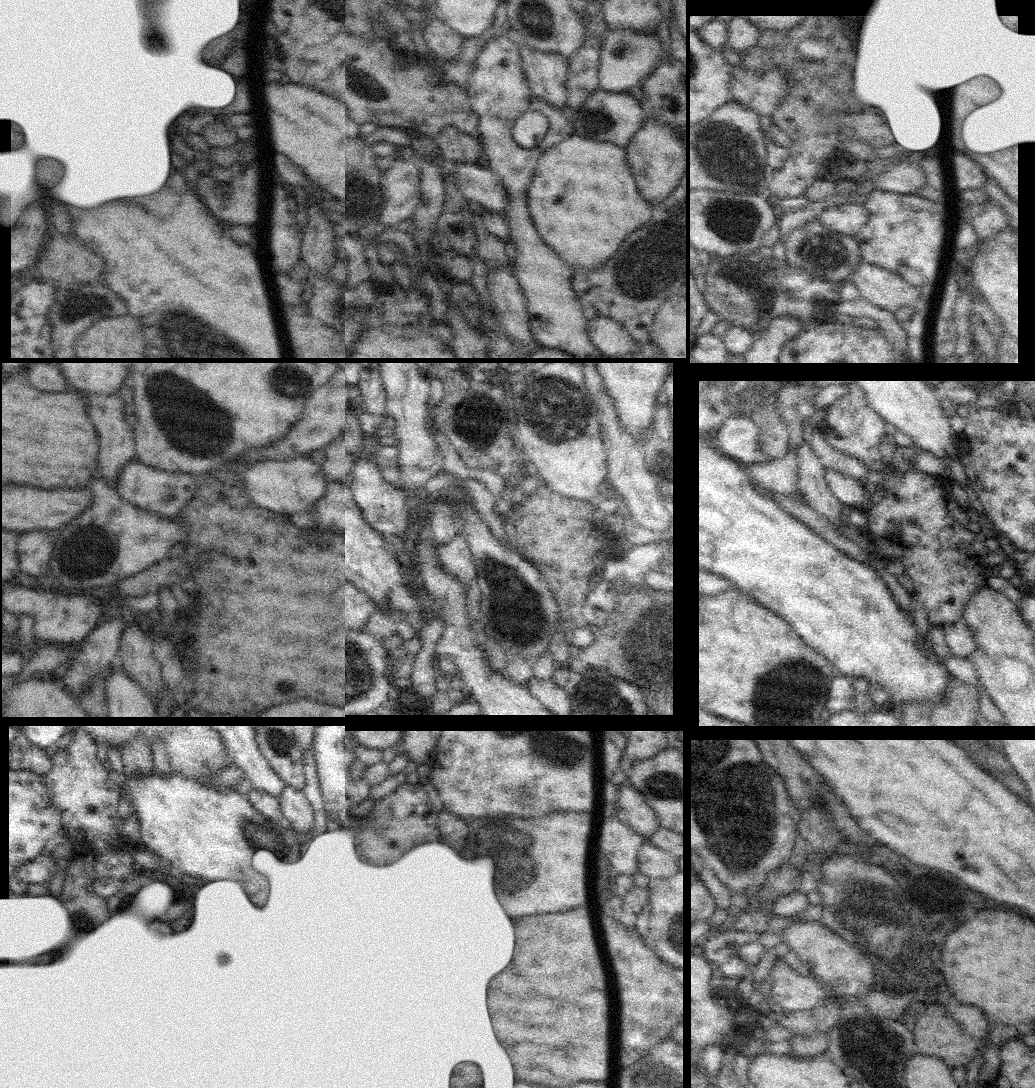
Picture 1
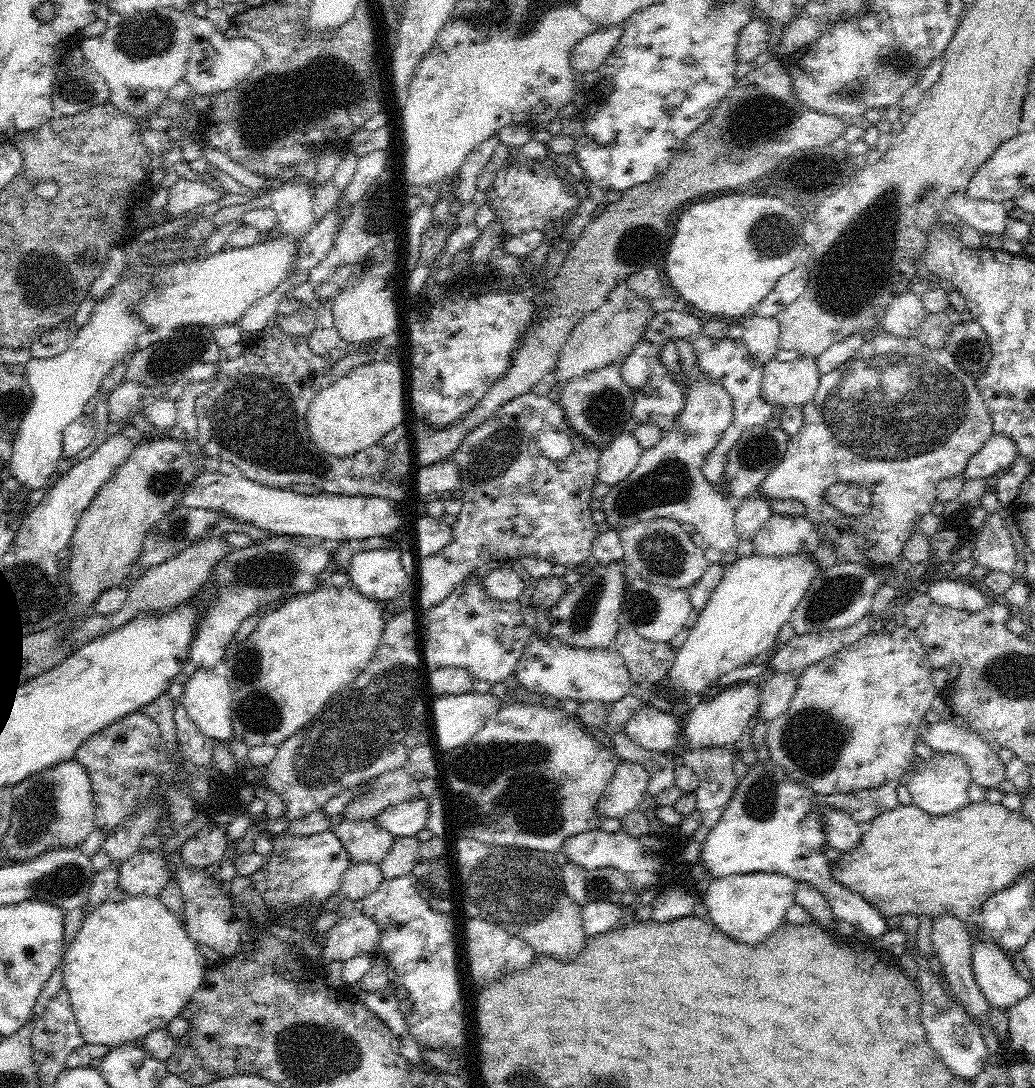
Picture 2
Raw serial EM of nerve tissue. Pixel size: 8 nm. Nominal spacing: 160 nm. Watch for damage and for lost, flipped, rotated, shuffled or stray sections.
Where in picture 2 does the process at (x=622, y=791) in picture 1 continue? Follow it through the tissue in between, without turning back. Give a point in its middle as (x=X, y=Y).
(x=366, y=842)

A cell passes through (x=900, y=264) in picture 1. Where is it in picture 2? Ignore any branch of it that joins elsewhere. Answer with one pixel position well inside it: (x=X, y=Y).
(x=485, y=635)

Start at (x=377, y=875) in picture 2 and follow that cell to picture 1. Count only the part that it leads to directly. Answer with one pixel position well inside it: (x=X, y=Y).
(x=653, y=863)

